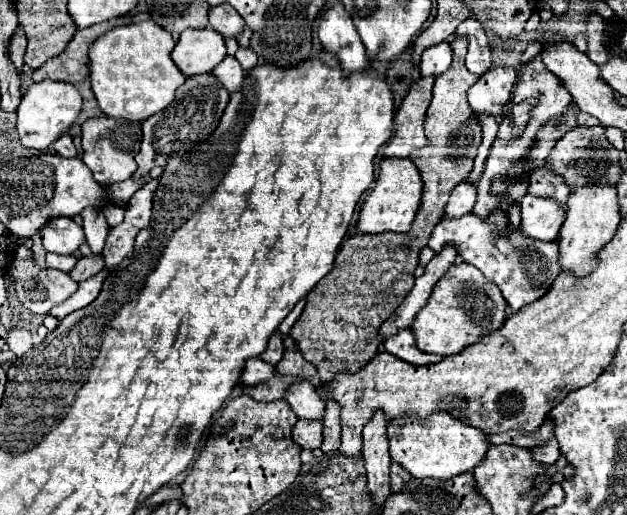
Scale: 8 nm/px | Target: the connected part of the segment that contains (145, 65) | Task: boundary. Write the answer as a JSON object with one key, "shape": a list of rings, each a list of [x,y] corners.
{"shape":[[[152,20],[124,24],[100,36],[90,46],[90,82],[100,110],[110,118],[138,122],[164,110],[174,100],[176,88],[186,80],[170,58],[174,46],[172,34]]]}

